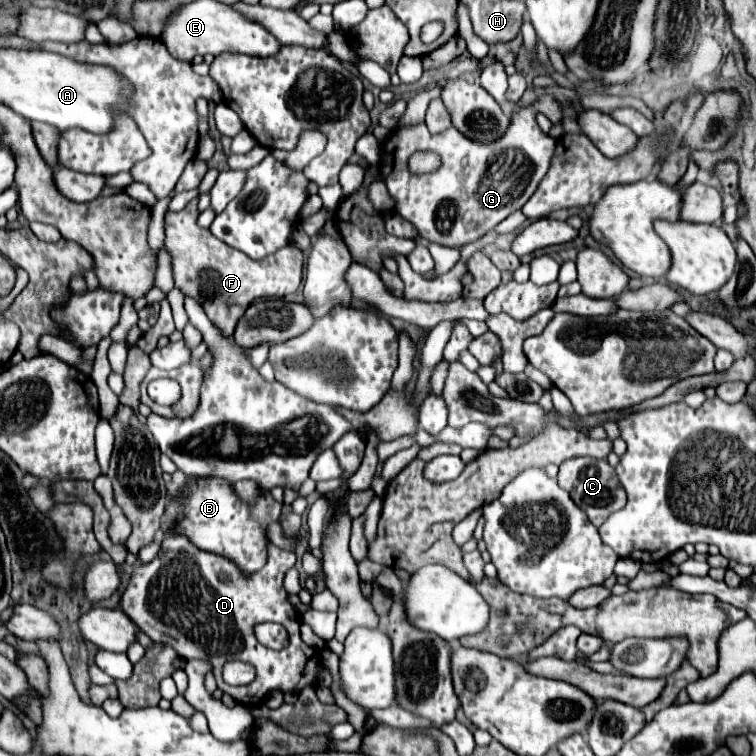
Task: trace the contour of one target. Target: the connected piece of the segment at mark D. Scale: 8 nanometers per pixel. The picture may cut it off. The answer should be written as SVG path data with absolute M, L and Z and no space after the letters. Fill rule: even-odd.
M168 530L162 536L162 552L158 556L142 566L136 566L130 580L128 588L124 590L120 598L120 608L122 612L138 626L142 628L154 642L164 642L170 644L182 658L192 660L208 660L214 666L214 676L218 682L218 688L222 692L228 692L238 704L242 706L256 706L268 698L270 692L282 690L282 692L300 692L304 686L314 684L318 680L318 650L306 646L300 638L300 612L290 604L288 592L284 590L284 574L290 570L296 562L296 554L282 550L268 542L268 560L264 568L244 574L232 560L222 558L220 554L198 550L184 534L177 534ZM224 570L228 574L228 582L218 582L218 572ZM262 622L280 622L286 626L290 634L290 644L282 650L270 650L264 648L256 636L254 636L254 626ZM230 660L240 660L248 662L256 668L256 678L246 684L246 686L230 686L222 680L222 666Z

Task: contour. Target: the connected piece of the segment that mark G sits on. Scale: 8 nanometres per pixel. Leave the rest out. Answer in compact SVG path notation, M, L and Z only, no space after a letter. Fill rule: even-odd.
M542 96L534 106L518 108L512 116L508 134L492 142L492 146L480 146L480 142L472 142L470 138L464 138L464 134L460 134L456 128L448 128L442 134L430 134L426 124L392 130L392 134L382 142L380 174L386 182L390 196L396 200L396 212L408 222L412 222L418 228L422 238L426 238L428 242L436 242L440 246L462 248L464 244L482 238L496 224L500 224L508 214L520 210L528 202L528 198L534 194L536 186L540 184L540 178L544 178L550 166L556 142L540 130L536 122L538 112L544 112L552 122L558 122L562 118L560 104L552 96ZM416 150L436 150L442 156L442 168L436 170L434 174L424 174L424 176L410 174L408 158Z

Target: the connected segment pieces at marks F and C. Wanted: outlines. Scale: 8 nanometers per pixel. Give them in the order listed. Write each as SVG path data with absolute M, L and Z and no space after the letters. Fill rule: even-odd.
M198 198L188 202L180 212L166 212L164 216L164 250L172 258L172 276L176 288L190 298L196 298L208 318L232 338L236 322L256 298L282 298L294 294L302 280L302 252L288 244L280 252L262 260L252 260L244 252L220 242L208 228L198 226ZM210 278L210 284L204 282Z
M572 458L564 464L560 464L560 472L558 472L558 486L564 488L570 498L576 502L576 506L580 510L586 512L586 516L590 518L590 522L594 526L602 526L604 520L624 508L626 504L626 492L620 486L620 480L616 476L616 470L608 464L608 462L600 462L596 458Z

